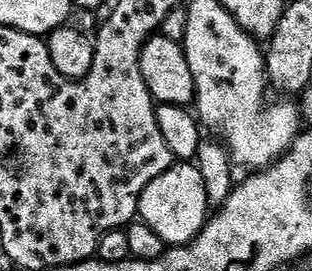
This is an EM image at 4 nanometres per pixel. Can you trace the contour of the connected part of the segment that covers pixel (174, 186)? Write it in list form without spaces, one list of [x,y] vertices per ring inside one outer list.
[[[175,162],[166,172],[159,174],[159,178],[143,190],[137,210],[139,219],[151,226],[166,246],[190,244],[203,231],[205,221],[211,215],[207,186],[203,186],[203,174],[199,174],[196,163]]]

